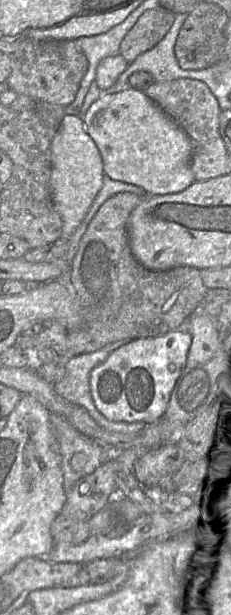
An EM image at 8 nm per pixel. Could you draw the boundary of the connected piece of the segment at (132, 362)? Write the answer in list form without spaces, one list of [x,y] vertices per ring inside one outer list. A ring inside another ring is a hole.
[[[184,326],[160,337],[137,339],[120,347],[91,372],[90,387],[96,408],[110,421],[155,424],[163,417],[176,382],[187,366],[191,345],[192,335]]]

